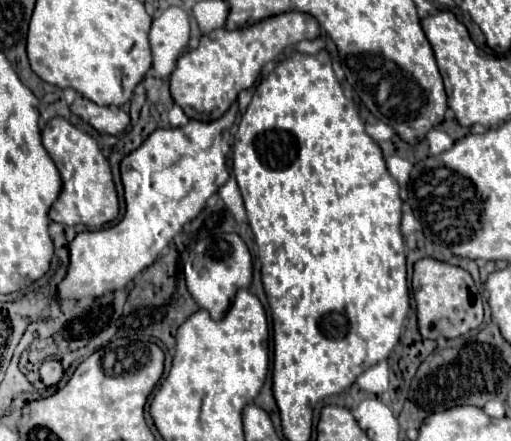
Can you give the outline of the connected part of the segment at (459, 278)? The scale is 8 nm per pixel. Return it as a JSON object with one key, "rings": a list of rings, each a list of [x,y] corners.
{"rings":[[[432,257],[416,261],[412,275],[412,295],[416,301],[418,329],[424,339],[454,339],[468,333],[470,329],[476,329],[482,323],[482,295],[478,293],[470,273],[462,267],[436,261]]]}

